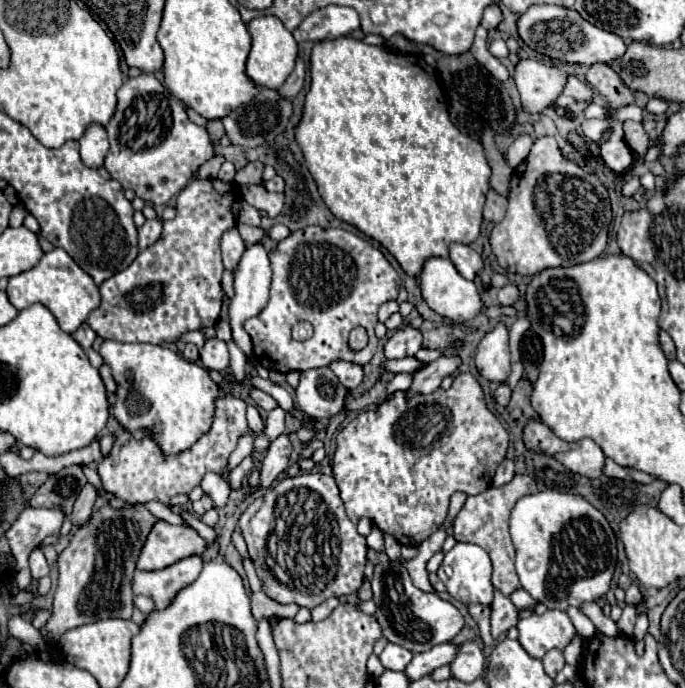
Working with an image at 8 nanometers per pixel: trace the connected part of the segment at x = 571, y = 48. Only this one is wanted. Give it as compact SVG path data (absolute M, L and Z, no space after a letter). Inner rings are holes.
M533 5L517 19L517 31L519 37L527 47L533 51L567 63L581 63L581 65L593 65L593 63L609 63L625 53L625 43L619 35L613 35L609 31L603 31L589 21L585 21L575 9L557 7L557 5Z

